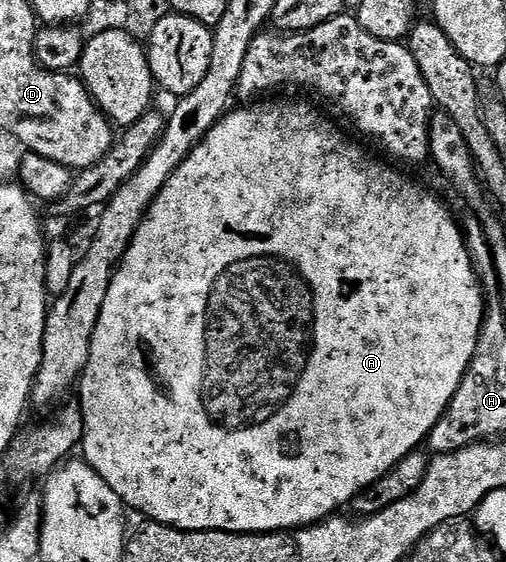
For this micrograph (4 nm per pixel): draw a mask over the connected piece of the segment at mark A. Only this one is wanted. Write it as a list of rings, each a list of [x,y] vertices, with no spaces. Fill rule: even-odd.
[[[261,100],[261,101],[258,101],[258,102],[257,102],[257,103],[256,103],[256,104],[245,104],[245,105],[242,105],[242,106],[245,106],[245,107],[243,107],[243,108],[242,108],[242,110],[236,110],[236,108],[233,108],[233,109],[230,109],[230,110],[229,110],[229,111],[228,111],[228,113],[226,113],[226,115],[225,115],[225,117],[224,117],[224,118],[222,118],[222,119],[221,119],[221,121],[219,121],[219,122],[217,122],[217,123],[216,123],[216,124],[215,124],[215,125],[214,125],[214,126],[212,126],[212,128],[211,128],[211,129],[209,129],[209,131],[208,131],[208,132],[207,132],[207,136],[206,136],[206,137],[205,137],[205,139],[204,139],[204,140],[203,140],[203,141],[202,141],[202,142],[201,142],[201,143],[199,143],[199,145],[197,145],[197,147],[195,147],[195,148],[194,148],[194,149],[193,149],[193,150],[192,150],[192,151],[191,151],[191,152],[190,152],[190,154],[189,154],[189,155],[187,155],[187,157],[186,157],[186,158],[185,158],[185,162],[184,162],[184,164],[182,164],[182,165],[181,165],[181,167],[179,167],[179,169],[178,169],[178,170],[177,170],[177,171],[176,171],[176,172],[174,172],[174,174],[172,174],[172,175],[171,175],[171,177],[170,177],[170,178],[169,178],[169,179],[168,179],[168,180],[166,180],[166,181],[165,181],[165,187],[163,187],[163,189],[161,189],[161,191],[159,191],[159,193],[157,193],[157,198],[156,198],[156,200],[154,200],[154,202],[153,202],[153,205],[152,205],[152,206],[150,206],[150,208],[149,208],[149,213],[148,213],[148,214],[146,214],[146,215],[145,215],[145,217],[144,217],[144,219],[143,219],[143,221],[142,221],[142,223],[141,223],[141,226],[140,226],[140,228],[139,228],[139,229],[138,229],[138,230],[137,230],[137,235],[135,235],[135,237],[133,237],[133,239],[131,239],[131,241],[130,241],[130,242],[129,242],[129,247],[127,247],[127,248],[126,248],[126,249],[125,249],[125,257],[124,257],[124,258],[122,258],[122,259],[121,259],[121,261],[120,261],[120,263],[119,263],[119,265],[118,265],[118,266],[117,266],[117,267],[116,267],[116,270],[115,270],[115,273],[114,273],[114,276],[113,276],[113,278],[112,278],[112,280],[111,280],[111,281],[110,281],[110,282],[109,282],[109,286],[108,286],[108,290],[107,290],[107,296],[105,296],[105,297],[104,297],[104,302],[103,302],[103,307],[101,307],[101,309],[100,309],[100,314],[99,314],[99,318],[97,318],[97,320],[96,320],[96,324],[95,324],[95,328],[94,328],[94,329],[93,329],[93,330],[92,330],[92,338],[91,338],[91,340],[90,340],[90,341],[89,341],[89,358],[88,358],[88,360],[87,360],[87,361],[86,361],[86,362],[85,362],[85,369],[84,369],[84,370],[82,370],[82,371],[81,371],[81,373],[80,373],[80,375],[79,375],[79,382],[80,382],[80,381],[81,381],[81,399],[79,399],[79,405],[80,405],[80,408],[81,408],[81,415],[82,415],[82,416],[83,416],[83,420],[84,420],[84,421],[85,421],[85,435],[84,435],[84,436],[82,436],[82,438],[81,438],[81,445],[80,445],[80,449],[81,449],[81,450],[82,450],[82,451],[84,451],[84,450],[85,450],[85,454],[83,454],[83,458],[84,458],[84,461],[86,461],[86,462],[88,462],[88,463],[89,463],[89,467],[90,467],[90,468],[91,468],[91,469],[93,469],[93,471],[94,471],[94,472],[96,472],[96,473],[97,473],[97,475],[99,475],[99,476],[100,476],[100,478],[101,478],[101,479],[103,479],[103,481],[104,481],[104,482],[105,482],[105,483],[106,483],[106,484],[108,484],[108,485],[109,485],[109,486],[110,486],[110,488],[111,488],[111,489],[112,489],[112,490],[114,490],[114,492],[116,492],[116,493],[117,493],[117,495],[118,495],[118,496],[119,496],[119,497],[121,497],[121,501],[122,501],[122,503],[124,503],[124,505],[125,505],[125,506],[126,506],[126,507],[129,507],[129,506],[134,506],[134,508],[135,508],[135,509],[137,509],[137,510],[138,510],[138,512],[139,512],[139,513],[141,513],[141,514],[145,514],[145,515],[141,515],[141,516],[144,516],[144,517],[145,517],[145,518],[146,518],[146,519],[149,519],[149,520],[152,520],[152,521],[154,521],[154,522],[162,522],[162,523],[163,523],[163,524],[164,524],[164,525],[169,525],[169,526],[174,526],[174,527],[175,527],[175,529],[179,529],[179,530],[226,530],[226,531],[227,531],[227,532],[231,532],[231,533],[251,533],[251,534],[267,534],[267,533],[275,533],[275,532],[277,532],[277,531],[284,531],[284,532],[293,532],[293,531],[296,531],[296,530],[297,530],[297,529],[298,529],[298,528],[304,528],[304,527],[306,527],[306,526],[312,526],[312,525],[313,525],[313,523],[314,523],[314,522],[323,522],[323,521],[325,521],[325,519],[326,519],[326,518],[328,518],[328,517],[330,517],[330,516],[333,516],[333,515],[336,515],[336,514],[337,514],[337,513],[338,513],[338,511],[340,511],[340,510],[337,510],[337,509],[339,509],[339,508],[340,508],[340,506],[345,506],[345,507],[348,507],[348,506],[349,506],[349,505],[350,505],[350,503],[352,503],[352,500],[353,500],[353,498],[354,498],[354,496],[355,496],[355,495],[357,495],[357,494],[361,494],[361,493],[363,493],[363,491],[365,491],[365,490],[366,490],[366,489],[367,489],[367,488],[368,488],[368,487],[369,487],[369,486],[370,486],[370,485],[371,485],[371,484],[375,484],[375,483],[376,483],[376,482],[378,482],[378,480],[380,480],[380,478],[381,478],[381,476],[382,476],[382,474],[385,474],[385,473],[387,473],[387,471],[389,471],[389,470],[393,470],[393,469],[394,469],[394,468],[395,468],[395,464],[399,464],[399,460],[403,460],[403,459],[404,459],[404,458],[406,458],[406,457],[407,457],[407,456],[408,456],[408,455],[409,455],[409,454],[412,454],[412,453],[414,453],[414,451],[416,451],[416,450],[417,450],[417,449],[418,449],[418,447],[420,447],[420,446],[417,446],[417,445],[419,445],[419,444],[420,444],[420,442],[421,442],[421,445],[422,445],[422,443],[424,443],[424,442],[425,442],[425,441],[426,441],[426,439],[428,439],[428,437],[429,437],[429,434],[430,434],[430,433],[431,433],[431,432],[432,432],[432,431],[433,431],[433,429],[434,429],[434,428],[435,428],[435,424],[436,424],[436,423],[437,423],[437,421],[438,421],[438,420],[440,420],[440,418],[441,418],[441,417],[442,417],[442,416],[443,416],[443,412],[444,412],[444,411],[445,411],[445,410],[446,410],[446,409],[447,409],[447,407],[448,407],[448,406],[449,406],[449,402],[450,402],[450,400],[451,400],[451,399],[453,399],[453,397],[454,397],[454,396],[455,396],[455,392],[456,392],[456,391],[457,391],[457,389],[458,389],[458,388],[459,388],[459,384],[460,384],[460,383],[461,383],[461,381],[462,381],[462,380],[463,380],[463,376],[464,376],[464,375],[465,375],[465,373],[467,373],[467,372],[468,372],[468,370],[469,370],[469,365],[470,365],[470,364],[471,364],[471,362],[472,362],[472,360],[473,360],[473,354],[474,354],[474,353],[475,353],[475,352],[476,352],[476,346],[477,346],[477,341],[478,341],[478,340],[479,340],[479,338],[480,338],[480,332],[481,332],[481,324],[482,324],[482,322],[483,322],[483,320],[484,320],[484,318],[485,318],[485,312],[486,312],[486,305],[487,305],[487,300],[486,300],[486,298],[485,298],[485,299],[484,299],[484,298],[483,298],[483,297],[482,297],[482,296],[481,296],[481,286],[480,286],[480,284],[479,284],[479,283],[477,283],[477,274],[476,274],[476,272],[475,272],[475,271],[473,271],[473,269],[475,269],[475,263],[474,263],[474,261],[473,261],[473,259],[472,259],[472,258],[471,258],[471,257],[470,257],[470,254],[469,254],[469,250],[468,250],[468,248],[467,248],[467,247],[466,247],[466,239],[465,239],[465,238],[464,238],[464,237],[463,237],[463,230],[460,230],[460,228],[459,228],[459,227],[457,227],[457,222],[456,222],[456,220],[455,220],[455,219],[453,219],[453,218],[452,218],[452,216],[451,216],[451,215],[449,215],[449,210],[448,210],[448,208],[447,208],[447,207],[445,207],[445,206],[444,206],[444,204],[443,204],[443,203],[441,203],[441,202],[440,202],[440,200],[439,200],[439,199],[437,199],[437,198],[436,198],[436,196],[435,196],[435,195],[433,195],[433,194],[428,194],[428,192],[427,192],[427,191],[425,191],[425,190],[424,190],[424,188],[423,188],[423,187],[421,187],[421,186],[420,186],[420,184],[419,184],[419,183],[417,183],[417,182],[412,182],[412,180],[411,180],[411,179],[409,179],[409,178],[408,178],[408,176],[407,176],[407,175],[405,175],[405,174],[400,174],[400,172],[399,172],[399,171],[397,171],[397,170],[396,170],[396,168],[395,168],[395,167],[393,167],[393,166],[388,166],[388,164],[387,164],[387,163],[385,163],[385,162],[380,162],[380,160],[379,160],[379,159],[377,159],[377,158],[372,158],[372,156],[371,156],[371,155],[369,155],[369,154],[368,154],[368,152],[367,152],[367,151],[365,151],[365,150],[364,150],[364,148],[363,148],[363,147],[361,147],[361,146],[356,146],[356,144],[355,144],[355,143],[353,143],[353,142],[348,142],[348,140],[347,140],[347,139],[345,139],[345,134],[344,134],[344,132],[343,132],[343,131],[341,131],[341,130],[340,130],[340,128],[339,128],[339,127],[337,127],[337,126],[336,126],[336,124],[335,124],[335,123],[333,123],[333,122],[328,122],[328,120],[327,120],[327,119],[325,119],[325,118],[324,118],[324,116],[323,116],[323,115],[321,115],[321,114],[320,114],[320,112],[319,112],[319,111],[317,111],[317,110],[316,110],[316,108],[315,108],[315,107],[313,107],[313,106],[308,106],[308,104],[307,104],[307,103],[305,103],[305,102],[265,102],[265,101],[269,101],[269,100]],[[141,346],[142,346],[142,347],[143,347],[143,348],[144,348],[144,349],[146,349],[146,350],[149,350],[149,351],[150,351],[150,352],[152,352],[152,353],[154,353],[154,354],[155,354],[155,358],[157,358],[157,364],[159,364],[159,370],[161,370],[161,374],[163,374],[163,376],[165,376],[165,380],[167,380],[167,382],[171,382],[171,386],[173,386],[173,392],[175,392],[175,398],[177,398],[177,412],[178,412],[178,415],[179,415],[179,417],[181,417],[181,420],[177,420],[177,421],[175,421],[175,420],[173,420],[173,421],[171,421],[171,422],[170,422],[170,423],[168,423],[168,420],[169,420],[169,418],[171,418],[171,412],[170,412],[170,411],[169,411],[169,410],[168,410],[168,409],[167,409],[167,408],[166,408],[166,405],[165,405],[165,399],[163,399],[163,396],[164,396],[164,393],[163,393],[163,392],[161,392],[161,391],[160,391],[160,388],[158,388],[158,387],[157,387],[157,386],[156,386],[156,384],[155,384],[155,382],[154,382],[154,376],[153,376],[153,375],[151,375],[151,374],[149,374],[149,373],[148,373],[148,371],[147,371],[147,370],[144,370],[144,369],[143,369],[143,368],[138,368],[138,367],[137,367],[137,366],[136,366],[136,364],[135,364],[135,363],[134,363],[134,362],[132,362],[132,361],[131,361],[131,360],[130,360],[130,359],[129,359],[129,354],[131,354],[131,353],[135,353],[135,352],[137,352],[137,351],[138,351],[138,350],[139,350],[139,349],[141,349]]]

